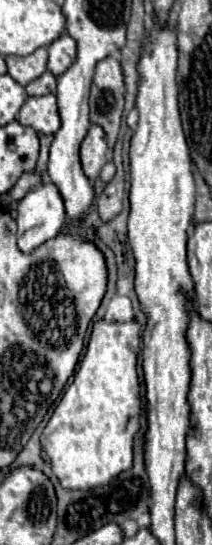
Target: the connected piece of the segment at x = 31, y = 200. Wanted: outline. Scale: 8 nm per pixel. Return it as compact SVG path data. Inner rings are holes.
M52 183L34 187L18 201L18 249L32 253L48 239L54 239L66 221L64 201Z

